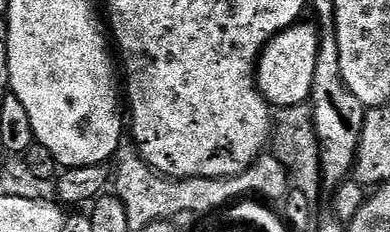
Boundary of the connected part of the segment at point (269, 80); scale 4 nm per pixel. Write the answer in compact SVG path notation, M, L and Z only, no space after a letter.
M306 21L298 22L286 31L280 31L265 45L257 64L257 87L274 108L282 108L310 102L315 81L315 63L319 57L318 28Z

